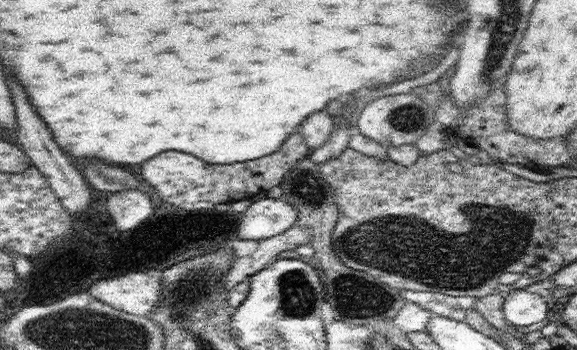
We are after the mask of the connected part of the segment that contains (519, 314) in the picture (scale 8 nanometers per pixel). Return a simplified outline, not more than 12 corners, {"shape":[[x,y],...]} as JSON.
{"shape":[[520,289],[505,295],[510,325],[526,327],[551,317],[546,301]]}

